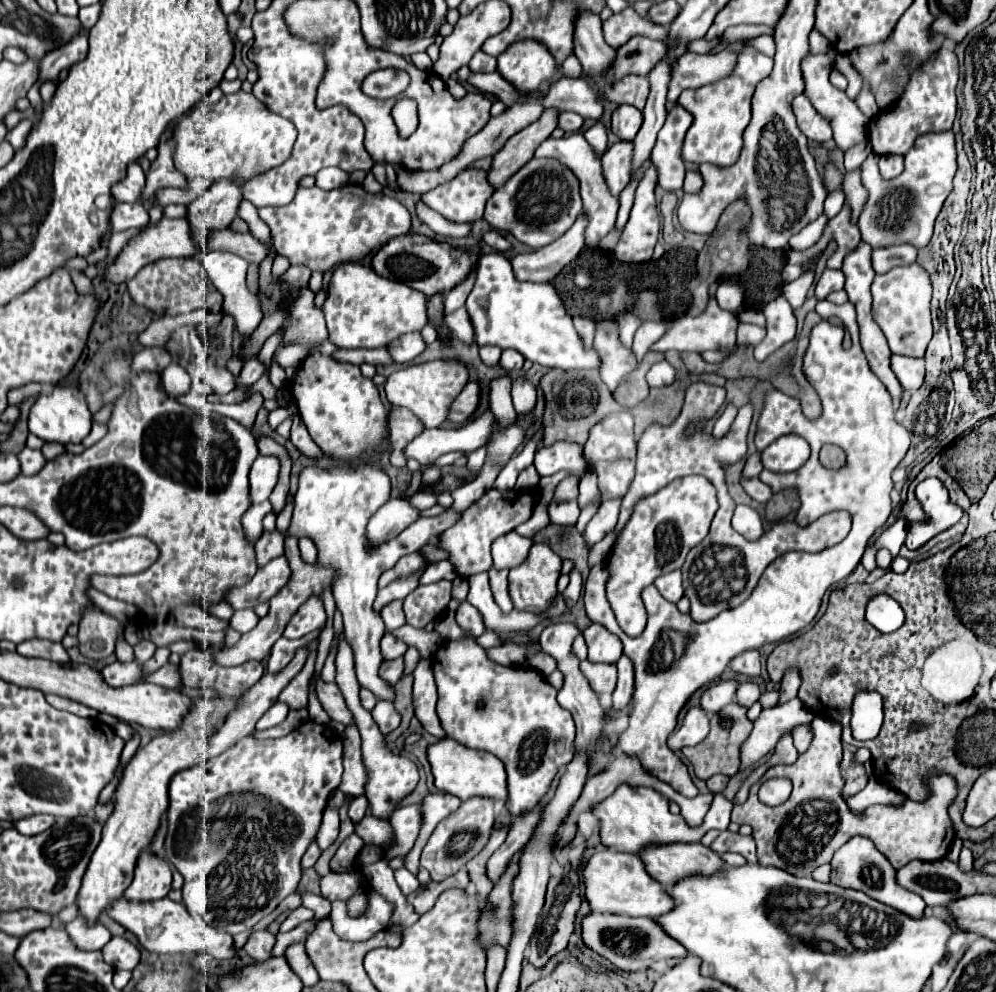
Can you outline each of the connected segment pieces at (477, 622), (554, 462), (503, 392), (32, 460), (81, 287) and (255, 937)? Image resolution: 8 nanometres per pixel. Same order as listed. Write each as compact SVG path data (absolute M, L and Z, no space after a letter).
M467 600L465 602L461 602L461 606L457 608L457 624L463 628L463 630L467 630L467 632L471 632L473 636L479 636L479 634L483 634L485 632L485 624L483 624L483 616L475 610L475 606L471 606Z
M559 442L553 446L542 447L535 453L533 465L540 477L551 476L559 470L585 470L587 462L581 458L583 446L573 442Z
M503 376L491 382L491 410L497 416L501 428L513 424L517 412L511 402L511 376Z
M23 448L19 452L19 458L21 458L21 474L37 474L47 462L41 450L29 450L29 448Z
M73 270L71 276L73 276L73 284L75 284L77 292L81 292L81 296L93 294L93 284L91 284L91 280L89 280L87 276L83 276L83 274L77 272L77 270Z
M265 928L265 930L253 932L243 948L245 948L245 952L251 958L255 958L257 962L263 962L263 960L269 960L271 958L273 944L275 944L275 936Z

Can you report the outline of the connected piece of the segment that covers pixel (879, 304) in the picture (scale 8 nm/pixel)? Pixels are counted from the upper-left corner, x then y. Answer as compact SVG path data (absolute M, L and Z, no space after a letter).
M917 264L891 268L887 274L875 276L871 284L871 294L873 294L873 318L881 332L885 334L891 352L923 358L933 334L929 312L931 302L929 274Z

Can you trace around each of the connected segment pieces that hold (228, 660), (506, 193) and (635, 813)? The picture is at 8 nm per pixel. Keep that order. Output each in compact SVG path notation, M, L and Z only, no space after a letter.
M289 536L285 540L285 556L289 558L289 566L293 570L293 582L289 582L289 586L285 586L285 590L281 590L281 594L277 594L277 598L273 598L273 602L269 602L269 606L271 606L269 614L265 618L261 618L259 624L249 634L243 634L241 642L237 642L237 646L223 648L223 650L217 652L217 662L221 662L221 666L237 666L237 664L247 662L247 660L263 660L263 658L267 658L273 642L277 642L281 638L287 622L299 610L299 606L303 606L307 602L307 598L311 598L313 594L321 596L325 588L333 586L333 578L337 576L337 572L333 568L323 568L317 562L315 564L303 562L297 542L299 540L293 536Z
M549 158L529 160L519 172L515 172L501 190L495 190L485 208L485 220L495 230L511 232L519 242L531 248L541 248L553 238L559 238L581 212L581 196L577 178L559 162Z
M619 786L605 802L593 808L593 814L601 822L601 842L617 852L631 852L639 854L647 846L663 846L663 844L693 844L701 842L701 838L717 828L725 830L729 826L733 802L727 800L723 794L715 794L715 800L699 826L689 826L681 814L671 814L667 808L667 800L653 788L633 788L633 786Z

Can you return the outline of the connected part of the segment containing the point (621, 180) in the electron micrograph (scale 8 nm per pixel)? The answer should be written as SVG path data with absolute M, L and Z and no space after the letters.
M619 140L603 154L603 174L611 194L619 196L619 192L627 186L633 170L633 142Z

